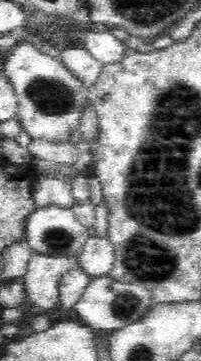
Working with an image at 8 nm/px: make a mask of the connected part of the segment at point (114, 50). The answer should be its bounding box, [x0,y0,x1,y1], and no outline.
[78,30,128,65]

